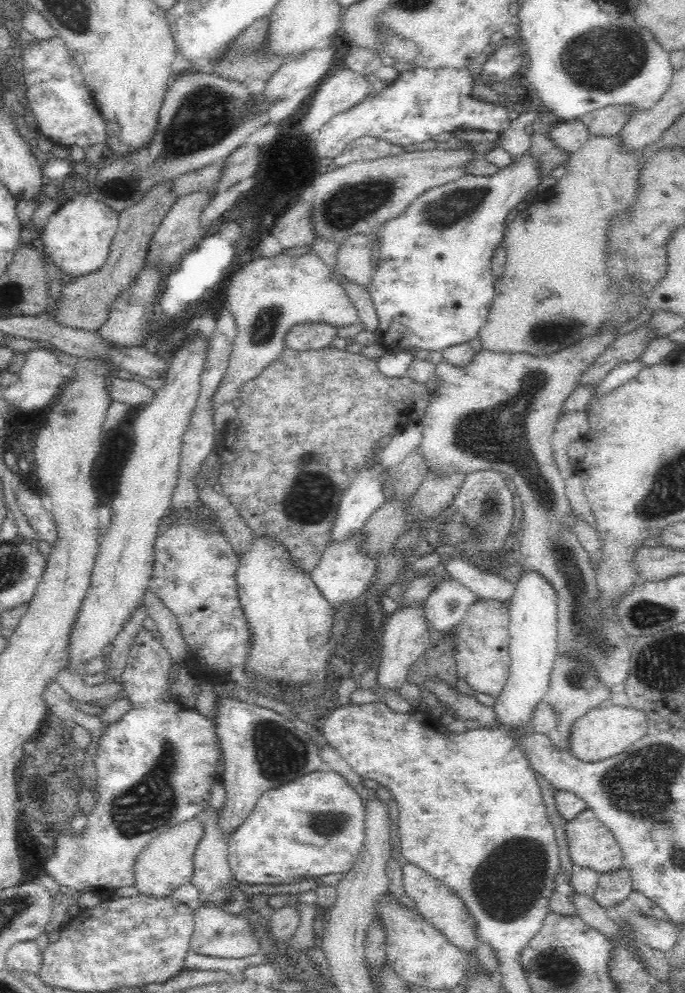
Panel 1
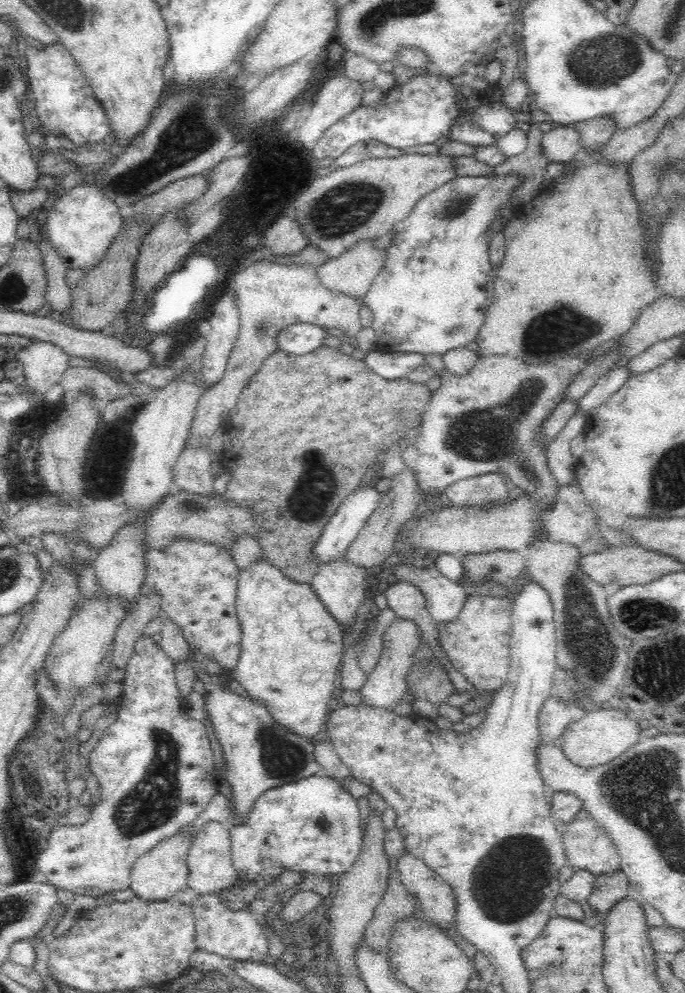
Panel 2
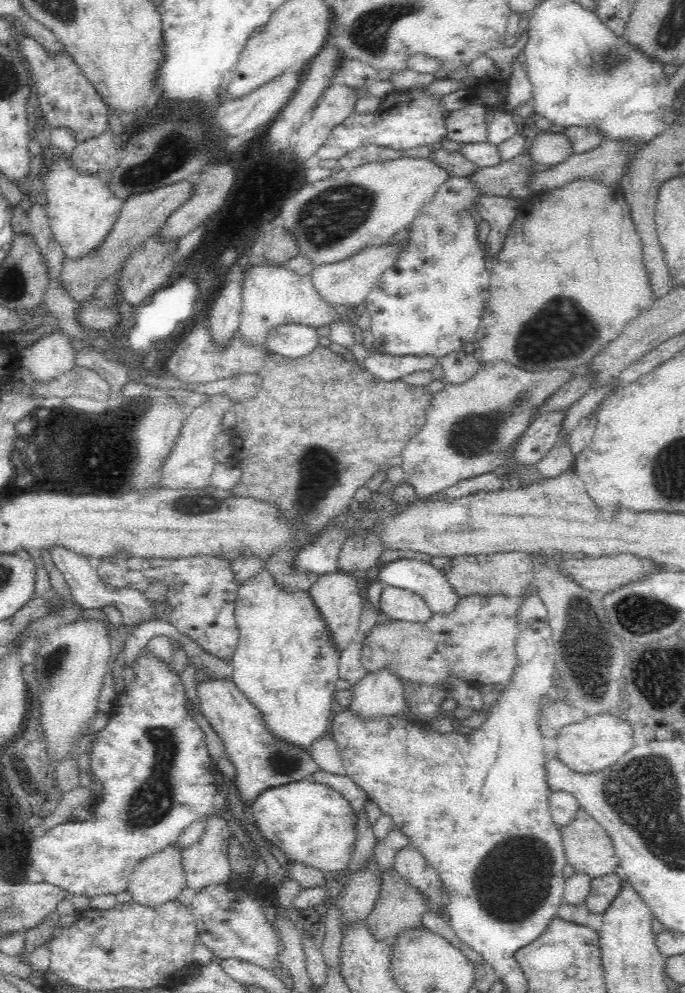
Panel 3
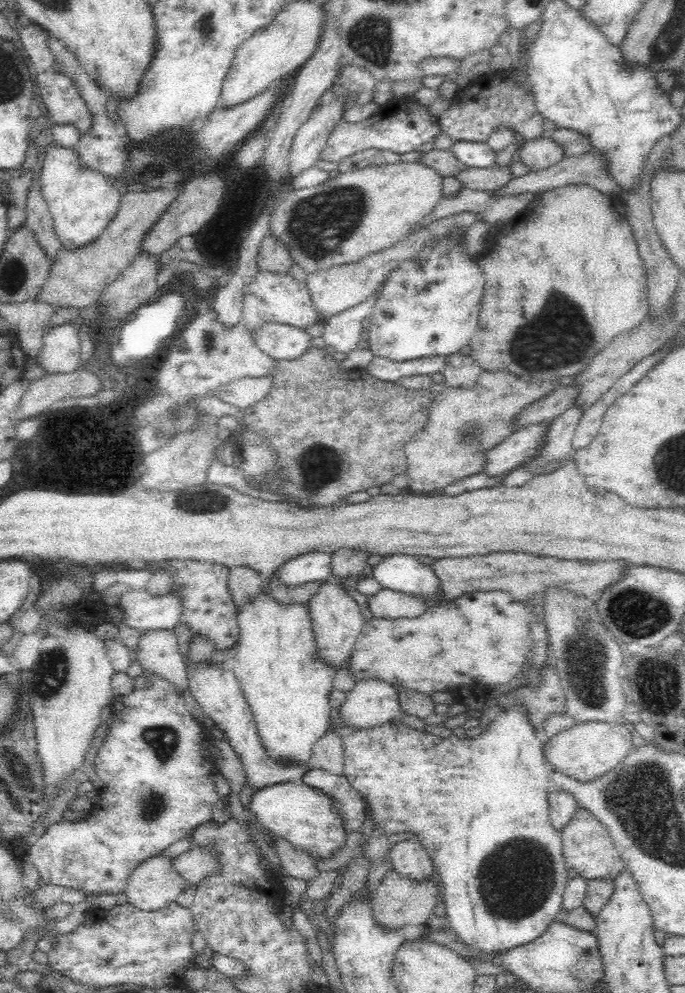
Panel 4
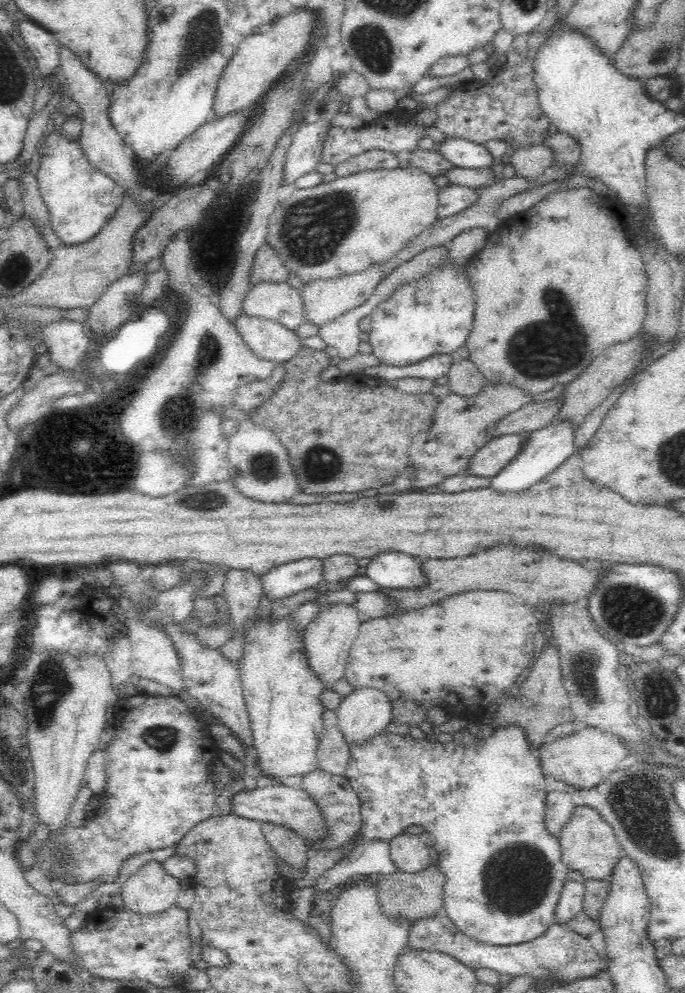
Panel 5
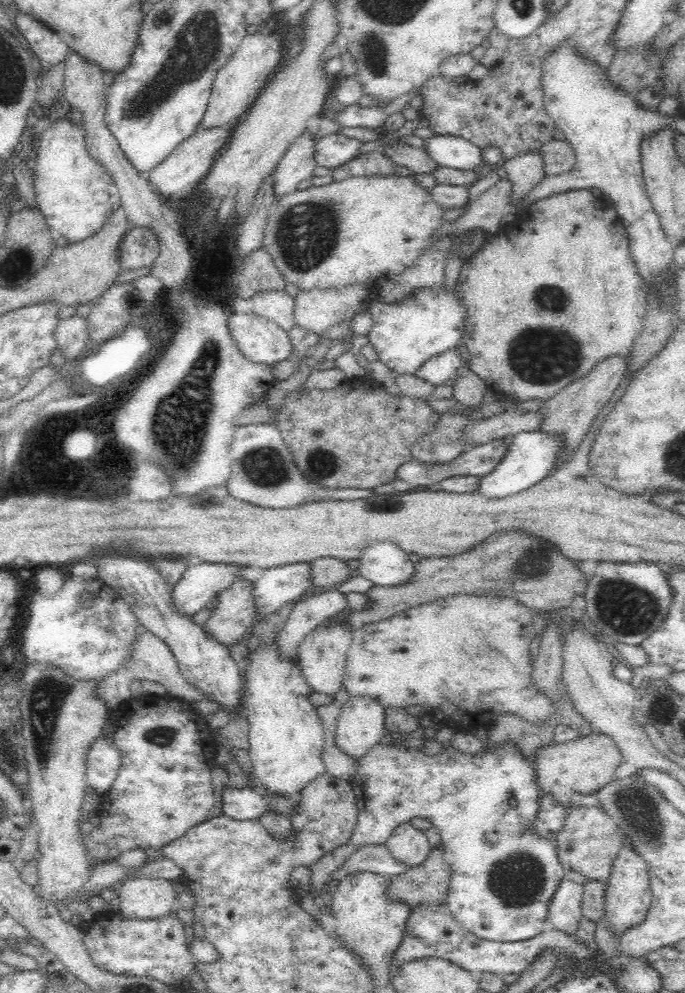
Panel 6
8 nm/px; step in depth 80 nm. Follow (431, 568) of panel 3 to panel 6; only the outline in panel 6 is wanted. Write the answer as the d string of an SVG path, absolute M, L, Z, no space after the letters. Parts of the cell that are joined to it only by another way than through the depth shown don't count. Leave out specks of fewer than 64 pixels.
M390 541L370 543L359 554L358 574L374 585L404 584L414 574L414 563L408 555Z

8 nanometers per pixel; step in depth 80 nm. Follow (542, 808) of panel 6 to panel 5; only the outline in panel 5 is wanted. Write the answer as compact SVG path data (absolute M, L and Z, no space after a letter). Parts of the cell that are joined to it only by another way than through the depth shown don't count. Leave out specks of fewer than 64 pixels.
M570 791L546 793L544 811L546 830L552 836L559 836L575 807Z

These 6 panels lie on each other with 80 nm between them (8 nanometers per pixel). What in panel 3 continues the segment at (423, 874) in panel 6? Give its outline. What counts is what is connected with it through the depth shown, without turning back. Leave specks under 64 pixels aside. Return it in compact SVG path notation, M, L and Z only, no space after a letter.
M394 868L382 873L381 877L381 893L377 896L374 908L369 912L365 923L370 929L370 933L374 934L374 939L392 945L400 932L422 925L422 914L428 911L428 901L424 899L424 895L418 889L410 886Z

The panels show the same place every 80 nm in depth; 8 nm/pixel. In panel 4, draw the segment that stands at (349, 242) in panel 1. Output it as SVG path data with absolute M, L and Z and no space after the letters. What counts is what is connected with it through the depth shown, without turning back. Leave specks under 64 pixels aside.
M460 212L456 215L429 222L424 228L410 234L405 240L394 245L393 248L380 251L378 254L374 254L374 256L366 256L360 262L332 266L332 268L326 268L326 270L312 272L312 274L308 274L306 280L310 299L312 299L314 307L318 309L318 313L322 315L322 319L324 321L328 320L332 316L368 300L370 295L379 288L379 284L384 282L384 278L386 278L388 272L394 270L394 268L398 268L404 260L414 258L435 237L442 239L449 233L456 233L459 229L467 229L472 224L475 224L476 221L480 220L480 216L477 216L474 212Z

